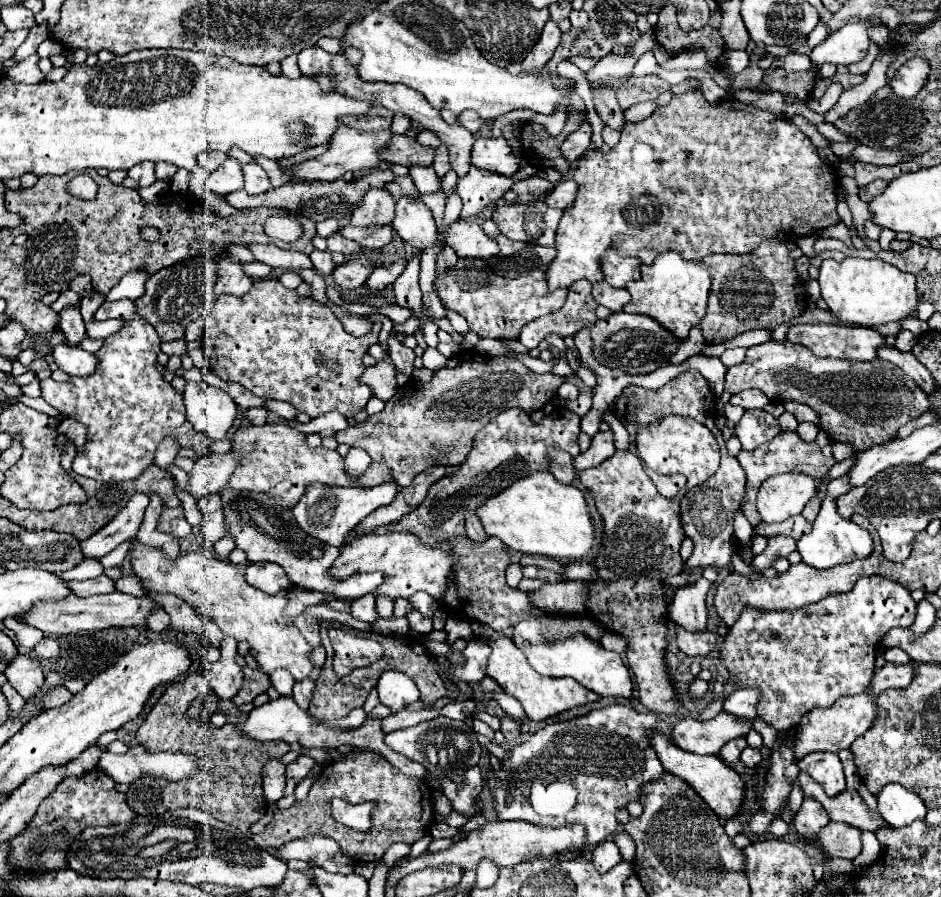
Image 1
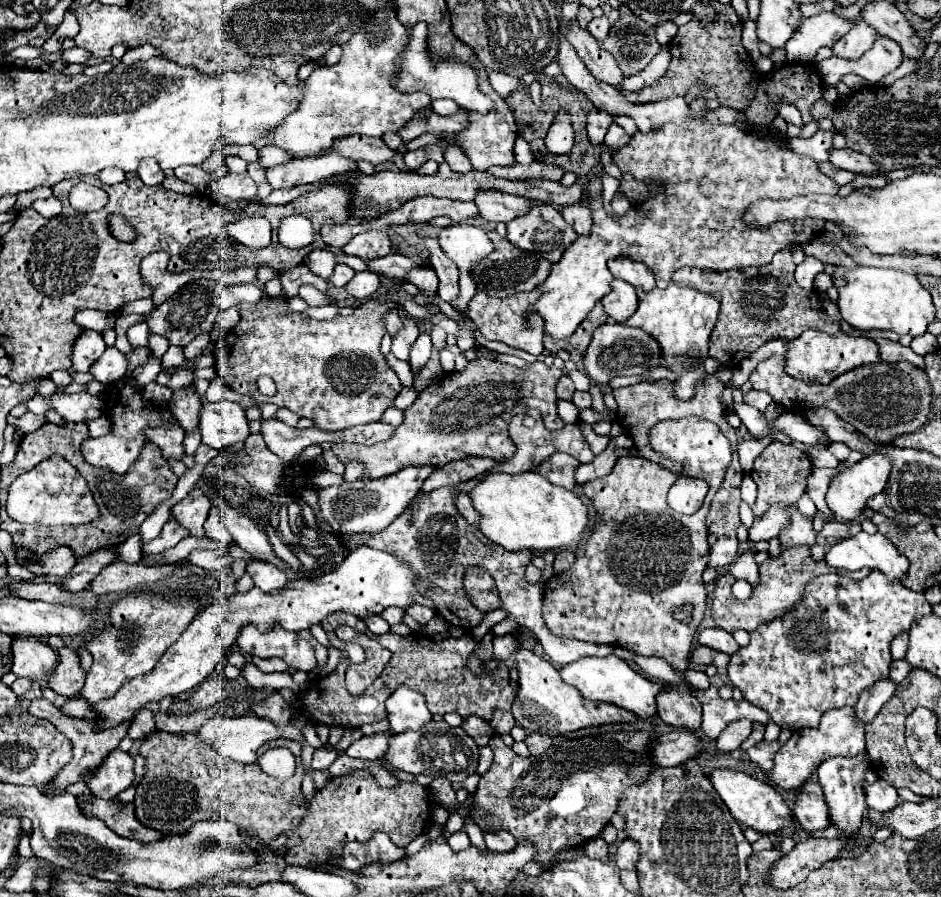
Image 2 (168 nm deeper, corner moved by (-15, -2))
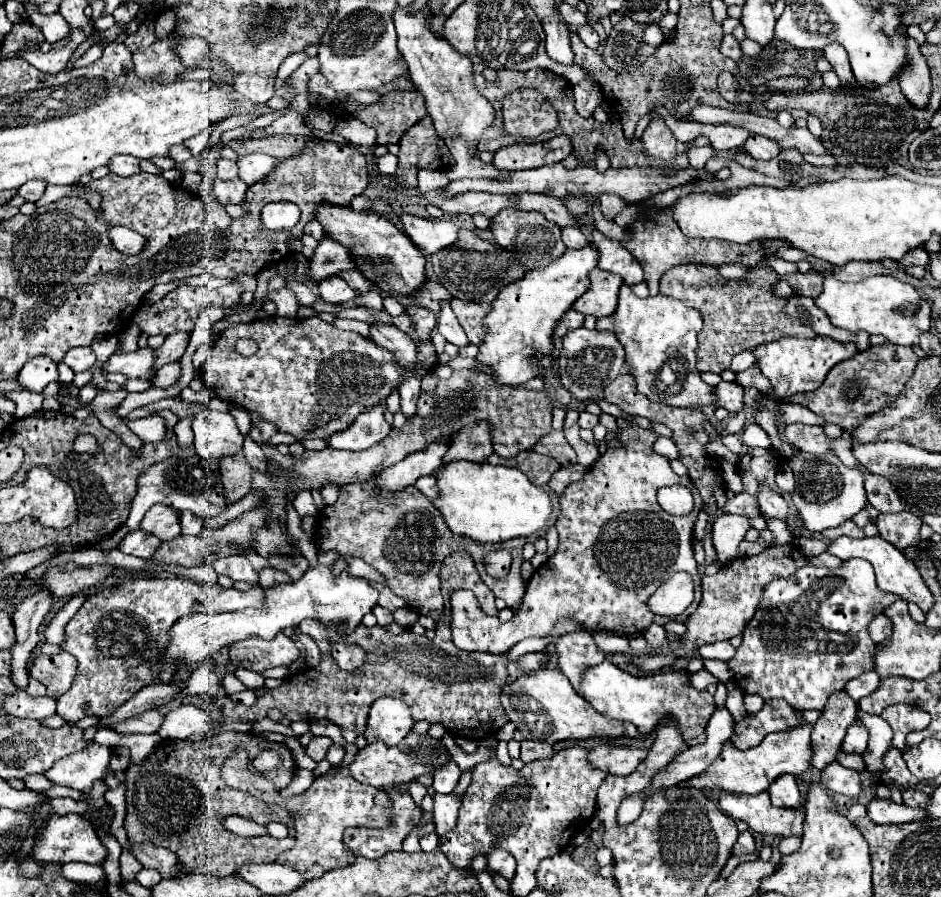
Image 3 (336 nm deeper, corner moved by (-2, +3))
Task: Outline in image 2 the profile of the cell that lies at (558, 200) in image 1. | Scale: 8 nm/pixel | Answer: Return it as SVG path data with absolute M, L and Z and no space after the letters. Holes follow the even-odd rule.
M571 204L571 206L563 208L561 214L563 214L563 218L575 228L577 234L587 234L587 232L591 232L591 224L593 224L593 220L591 220L591 210L589 210L585 204Z

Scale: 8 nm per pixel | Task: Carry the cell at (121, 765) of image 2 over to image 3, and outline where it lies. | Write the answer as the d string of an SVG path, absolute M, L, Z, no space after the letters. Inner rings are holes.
M92 743L90 747L86 747L86 751L58 759L52 769L44 771L44 777L54 785L86 791L94 785L94 781L104 779L108 763L110 763L110 749Z

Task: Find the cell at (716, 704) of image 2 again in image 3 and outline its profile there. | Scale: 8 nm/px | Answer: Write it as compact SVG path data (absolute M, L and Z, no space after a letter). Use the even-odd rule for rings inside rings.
M604 661L596 667L586 669L584 681L580 685L580 695L604 717L616 721L634 723L636 729L646 735L654 731L664 717L672 717L680 731L682 739L688 745L700 745L706 741L706 725L716 705L708 691L698 691L690 685L686 669L674 673L654 673L646 677L634 677L626 671L620 671L614 663Z

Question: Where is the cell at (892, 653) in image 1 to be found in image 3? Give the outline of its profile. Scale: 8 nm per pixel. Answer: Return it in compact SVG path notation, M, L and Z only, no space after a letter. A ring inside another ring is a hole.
M868 671L866 675L860 675L858 679L852 679L850 683L846 683L844 691L846 691L854 701L860 701L862 697L874 693L876 687L878 687L878 683L880 683L880 675L874 673L874 671Z

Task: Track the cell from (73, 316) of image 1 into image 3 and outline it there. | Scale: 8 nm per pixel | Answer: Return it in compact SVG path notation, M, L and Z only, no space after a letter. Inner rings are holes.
M76 347L76 349L70 349L62 361L72 371L86 371L96 363L96 355L90 347Z

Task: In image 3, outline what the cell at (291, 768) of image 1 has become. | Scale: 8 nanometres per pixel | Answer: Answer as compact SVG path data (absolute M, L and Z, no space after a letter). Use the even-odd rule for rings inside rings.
M314 737L314 739L310 741L310 745L306 747L306 753L308 753L314 761L322 761L330 745L332 745L332 739L328 739L328 737Z

